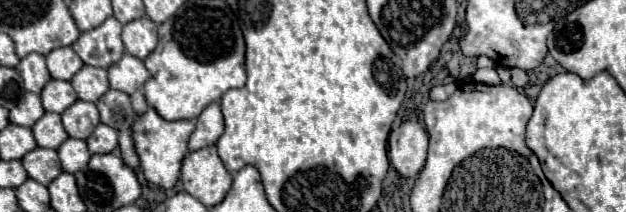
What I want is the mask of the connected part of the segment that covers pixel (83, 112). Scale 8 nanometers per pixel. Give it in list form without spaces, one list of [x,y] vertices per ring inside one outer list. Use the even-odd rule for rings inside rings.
[[[78,99],[74,105],[70,105],[62,113],[62,123],[64,123],[64,129],[70,137],[86,139],[94,131],[94,127],[100,123],[98,109],[94,103]]]

